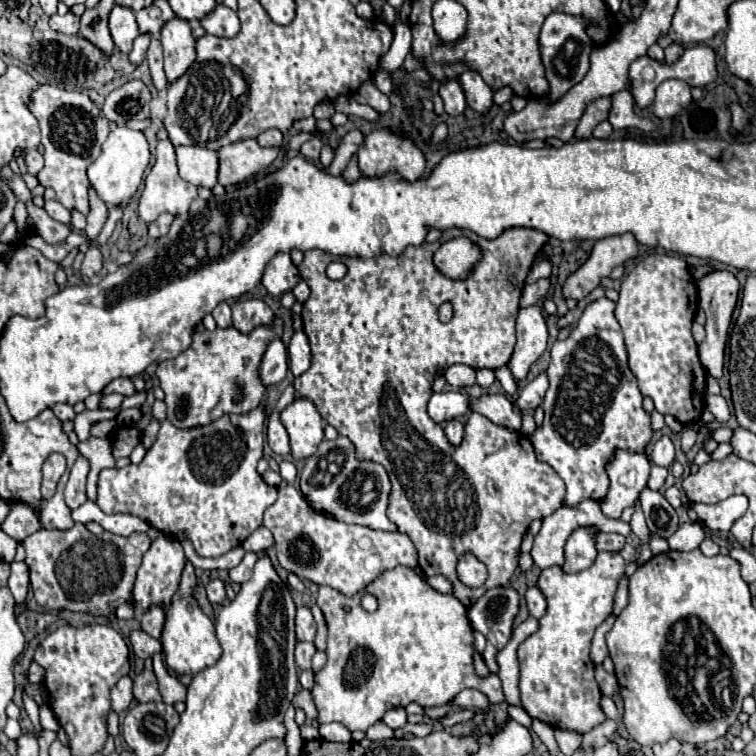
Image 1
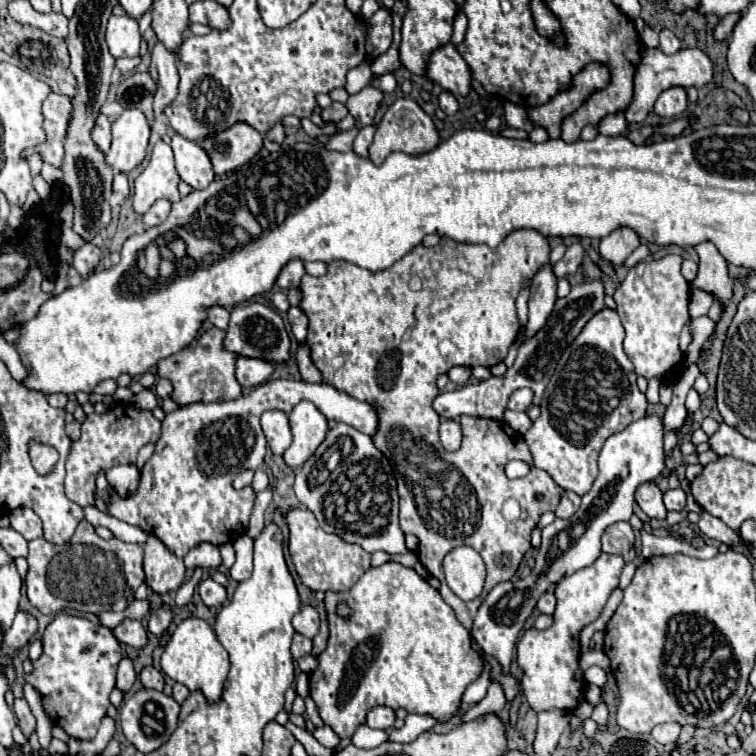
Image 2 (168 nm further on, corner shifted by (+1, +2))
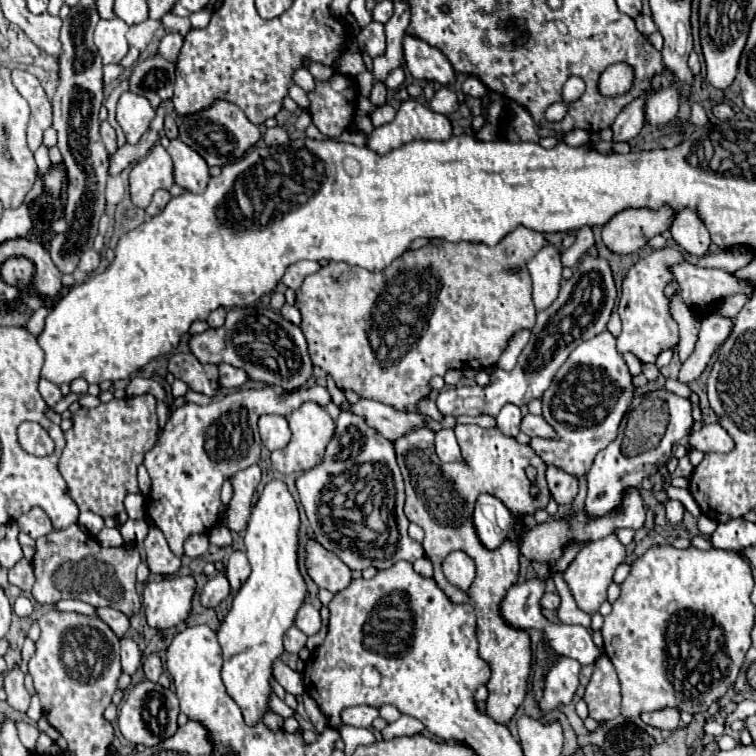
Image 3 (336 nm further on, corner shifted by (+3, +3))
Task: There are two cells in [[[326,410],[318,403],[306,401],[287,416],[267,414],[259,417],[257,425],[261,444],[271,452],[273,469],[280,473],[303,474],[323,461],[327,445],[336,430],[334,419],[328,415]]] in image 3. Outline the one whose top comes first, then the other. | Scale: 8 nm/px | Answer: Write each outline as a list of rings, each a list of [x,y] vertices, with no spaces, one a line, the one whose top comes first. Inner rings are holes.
[[[306,401],[293,413],[287,415],[288,426],[291,430],[291,439],[283,449],[271,451],[272,468],[280,473],[304,473],[313,469],[323,461],[327,445],[333,438],[336,430],[334,419],[328,415],[327,409]]]
[[[267,414],[261,415],[257,423],[261,444],[270,452],[283,449],[291,439],[291,430],[287,416]]]

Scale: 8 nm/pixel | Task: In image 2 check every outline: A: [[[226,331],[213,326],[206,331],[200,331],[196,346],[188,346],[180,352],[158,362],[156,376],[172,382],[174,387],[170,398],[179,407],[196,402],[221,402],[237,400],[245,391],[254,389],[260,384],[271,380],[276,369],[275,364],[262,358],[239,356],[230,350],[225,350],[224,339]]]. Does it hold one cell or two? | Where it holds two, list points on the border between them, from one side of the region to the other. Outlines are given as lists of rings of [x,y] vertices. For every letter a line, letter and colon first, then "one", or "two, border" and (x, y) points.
A: two, border (239, 356), (235, 362), (235, 377), (244, 391)

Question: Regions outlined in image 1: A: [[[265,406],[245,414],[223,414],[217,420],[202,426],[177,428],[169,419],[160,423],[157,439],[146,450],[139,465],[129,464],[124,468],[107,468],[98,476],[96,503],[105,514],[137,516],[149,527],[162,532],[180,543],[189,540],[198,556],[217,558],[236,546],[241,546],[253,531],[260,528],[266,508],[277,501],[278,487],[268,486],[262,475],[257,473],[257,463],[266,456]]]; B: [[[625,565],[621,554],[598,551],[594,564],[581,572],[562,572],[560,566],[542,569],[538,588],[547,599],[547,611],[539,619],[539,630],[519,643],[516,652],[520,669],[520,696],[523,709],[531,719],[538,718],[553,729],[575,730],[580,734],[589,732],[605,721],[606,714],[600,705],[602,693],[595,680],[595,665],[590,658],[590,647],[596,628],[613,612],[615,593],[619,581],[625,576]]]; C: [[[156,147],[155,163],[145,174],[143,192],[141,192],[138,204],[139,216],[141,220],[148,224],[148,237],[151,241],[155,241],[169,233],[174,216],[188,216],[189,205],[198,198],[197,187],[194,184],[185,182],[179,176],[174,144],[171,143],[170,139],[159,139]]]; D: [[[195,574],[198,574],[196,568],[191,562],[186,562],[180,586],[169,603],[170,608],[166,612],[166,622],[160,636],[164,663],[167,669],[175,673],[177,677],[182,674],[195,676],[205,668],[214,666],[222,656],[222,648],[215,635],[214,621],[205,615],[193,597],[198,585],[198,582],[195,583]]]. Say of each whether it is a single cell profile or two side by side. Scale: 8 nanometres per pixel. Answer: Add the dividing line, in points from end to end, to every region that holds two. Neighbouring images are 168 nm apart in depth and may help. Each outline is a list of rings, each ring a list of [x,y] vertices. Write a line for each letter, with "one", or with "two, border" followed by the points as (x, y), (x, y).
A: one
B: one
C: two, border (174, 215), (164, 211), (148, 224)
D: one

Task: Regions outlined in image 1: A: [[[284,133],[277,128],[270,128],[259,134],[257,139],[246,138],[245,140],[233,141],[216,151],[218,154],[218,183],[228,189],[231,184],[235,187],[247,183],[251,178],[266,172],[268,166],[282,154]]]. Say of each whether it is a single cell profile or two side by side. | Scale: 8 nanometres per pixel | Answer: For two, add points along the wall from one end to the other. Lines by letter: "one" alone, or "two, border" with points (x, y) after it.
A: two, border (256, 139), (263, 146), (281, 148)

